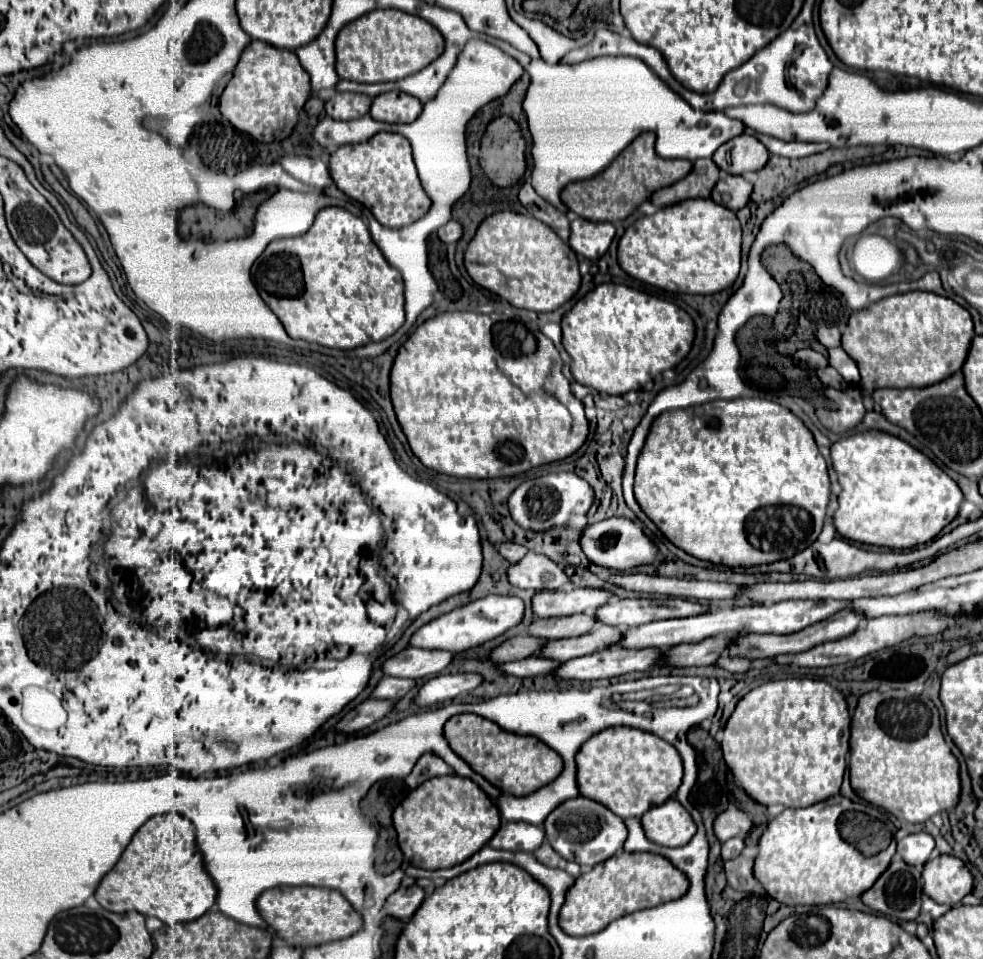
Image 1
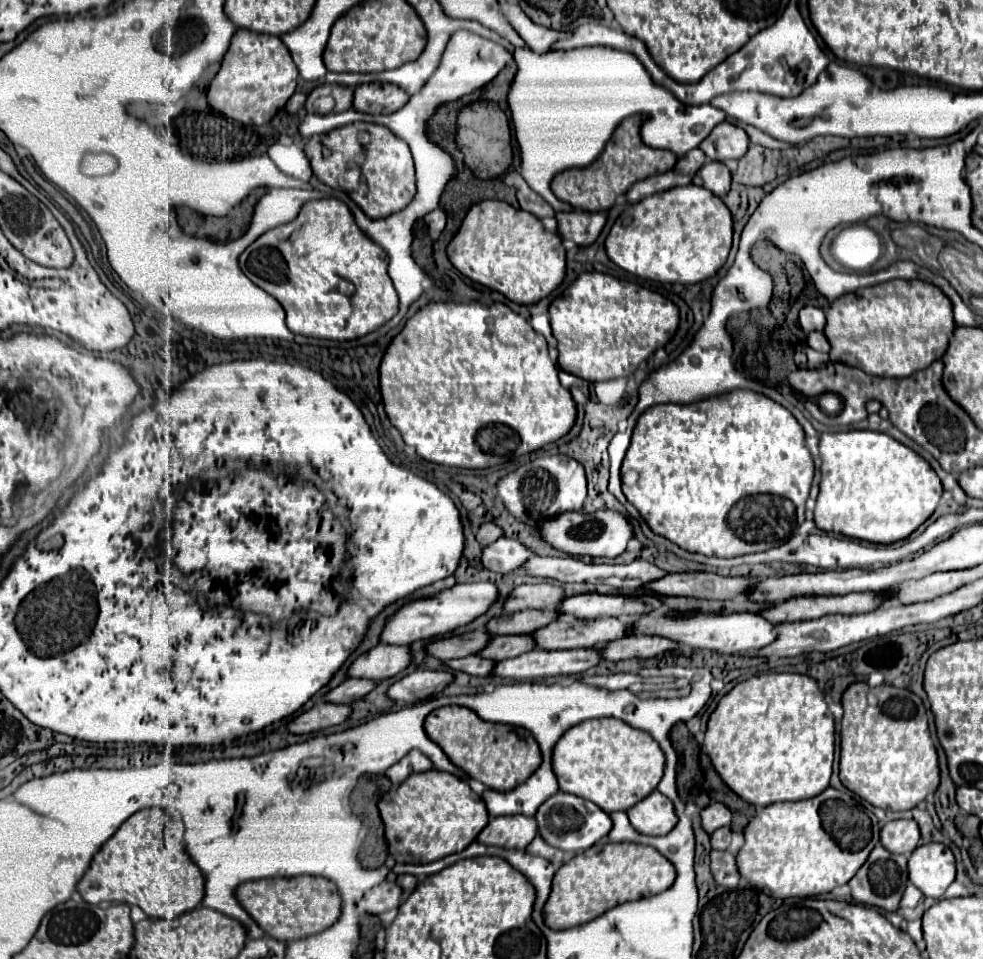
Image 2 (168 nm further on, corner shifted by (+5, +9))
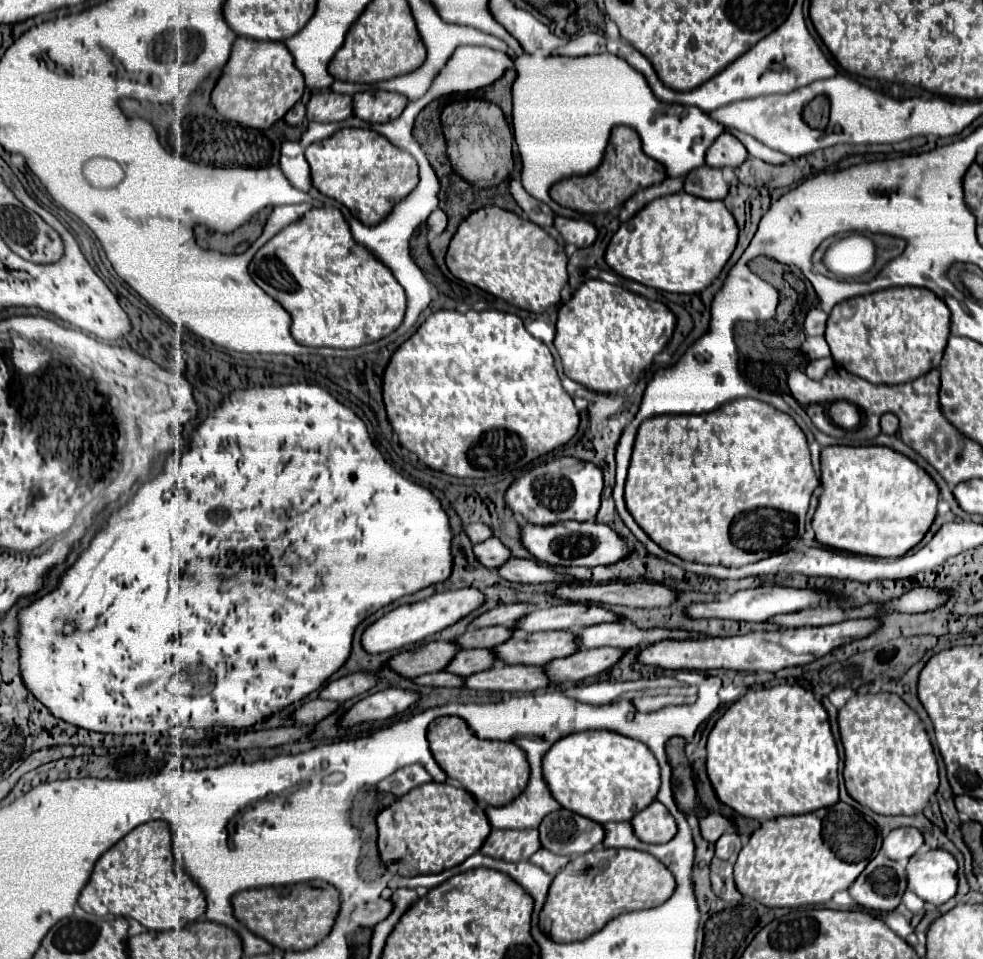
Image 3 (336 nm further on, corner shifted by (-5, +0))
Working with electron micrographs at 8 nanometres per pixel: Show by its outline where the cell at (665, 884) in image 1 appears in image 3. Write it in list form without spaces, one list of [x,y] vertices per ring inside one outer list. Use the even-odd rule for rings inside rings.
[[[594,848],[570,860],[552,880],[540,916],[542,932],[554,942],[584,940],[622,912],[664,904],[674,890],[674,874],[652,854],[628,848]]]

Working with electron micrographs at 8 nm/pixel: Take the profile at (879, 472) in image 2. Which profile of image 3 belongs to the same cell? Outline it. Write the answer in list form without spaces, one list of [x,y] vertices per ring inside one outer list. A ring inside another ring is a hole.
[[[828,446],[820,460],[824,492],[812,520],[820,544],[854,554],[898,558],[930,530],[940,488],[908,456],[888,446]]]

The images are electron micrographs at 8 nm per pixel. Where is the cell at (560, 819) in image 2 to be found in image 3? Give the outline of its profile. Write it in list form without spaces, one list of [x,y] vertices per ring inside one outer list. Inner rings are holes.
[[[566,808],[550,812],[538,830],[542,846],[554,854],[564,856],[586,854],[606,838],[602,824],[580,814],[572,814]]]

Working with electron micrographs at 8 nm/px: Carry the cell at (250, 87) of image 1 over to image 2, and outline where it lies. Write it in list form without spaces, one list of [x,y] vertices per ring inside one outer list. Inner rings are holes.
[[[236,29],[222,67],[208,87],[208,103],[212,109],[244,125],[264,125],[292,97],[296,81],[298,69],[280,37]]]

